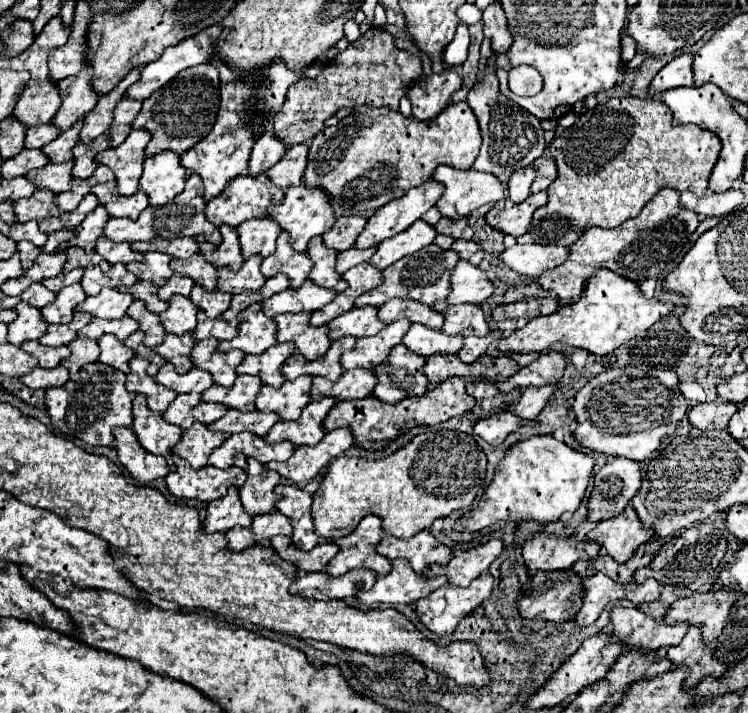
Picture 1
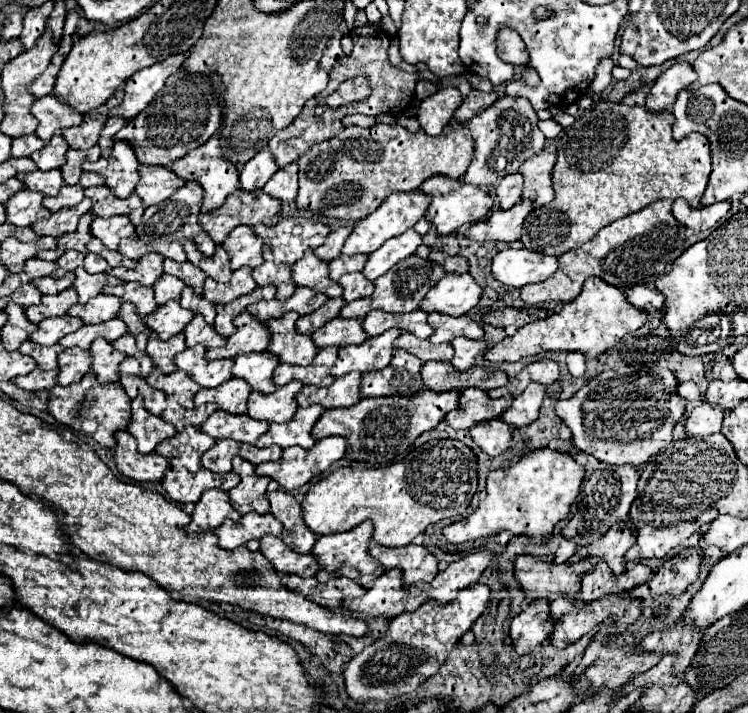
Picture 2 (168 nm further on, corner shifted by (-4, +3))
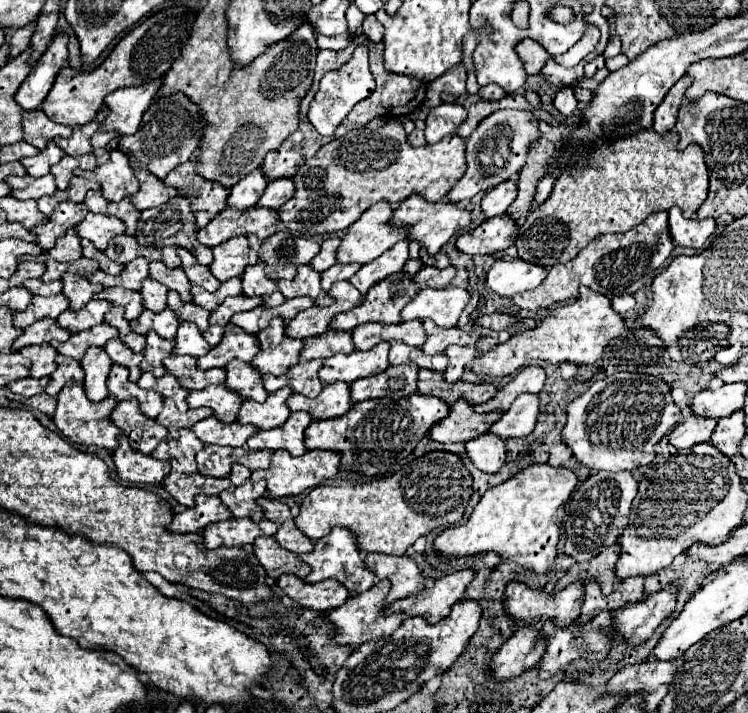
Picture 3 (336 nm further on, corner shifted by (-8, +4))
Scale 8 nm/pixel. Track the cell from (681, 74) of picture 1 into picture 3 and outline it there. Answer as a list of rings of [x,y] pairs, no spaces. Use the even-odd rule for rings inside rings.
[[[684,75],[678,83],[674,83],[674,87],[666,93],[662,103],[656,107],[656,111],[654,111],[654,129],[658,129],[658,133],[666,133],[674,127],[678,107],[682,105],[684,91],[690,87],[690,83],[692,83],[692,77]]]

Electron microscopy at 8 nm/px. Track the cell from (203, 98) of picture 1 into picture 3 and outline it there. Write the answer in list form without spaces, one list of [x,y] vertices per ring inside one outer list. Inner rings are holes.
[[[174,93],[170,97],[154,99],[142,117],[138,133],[130,137],[118,137],[118,141],[110,141],[108,149],[118,147],[128,155],[132,169],[148,169],[156,177],[164,179],[172,169],[196,155],[206,127],[208,121],[202,117],[198,105],[194,105],[194,101],[190,101],[184,93]]]

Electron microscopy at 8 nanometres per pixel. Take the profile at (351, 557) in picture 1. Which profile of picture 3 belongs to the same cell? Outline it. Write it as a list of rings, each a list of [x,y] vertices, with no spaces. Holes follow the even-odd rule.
[[[334,527],[326,537],[318,539],[314,549],[310,553],[302,555],[302,561],[312,567],[312,573],[304,579],[308,583],[318,583],[318,581],[332,577],[332,579],[338,579],[340,583],[344,583],[352,593],[362,593],[378,581],[378,577],[374,577],[374,573],[370,573],[362,565],[364,553],[358,549],[358,537],[354,537],[354,533],[350,533],[350,529],[344,529],[344,527]]]

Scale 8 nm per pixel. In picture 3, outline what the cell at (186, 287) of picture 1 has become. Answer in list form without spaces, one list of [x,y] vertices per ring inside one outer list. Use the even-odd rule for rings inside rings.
[[[150,277],[144,281],[142,289],[140,289],[142,297],[144,297],[144,307],[152,309],[154,313],[164,311],[166,305],[166,297],[168,297],[168,289],[164,285],[158,285],[158,281],[152,281]]]

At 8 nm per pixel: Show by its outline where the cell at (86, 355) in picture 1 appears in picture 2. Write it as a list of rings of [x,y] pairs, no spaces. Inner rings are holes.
[[[68,348],[58,354],[58,376],[56,382],[60,386],[68,386],[80,382],[82,376],[90,370],[90,352]]]

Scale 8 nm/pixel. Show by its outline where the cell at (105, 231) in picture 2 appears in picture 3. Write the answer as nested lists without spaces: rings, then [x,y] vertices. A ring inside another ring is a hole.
[[[88,213],[80,225],[76,225],[76,231],[82,239],[92,241],[98,249],[106,249],[110,239],[116,235],[122,235],[126,231],[126,225],[118,221],[116,217],[106,217],[106,215],[96,215]]]

